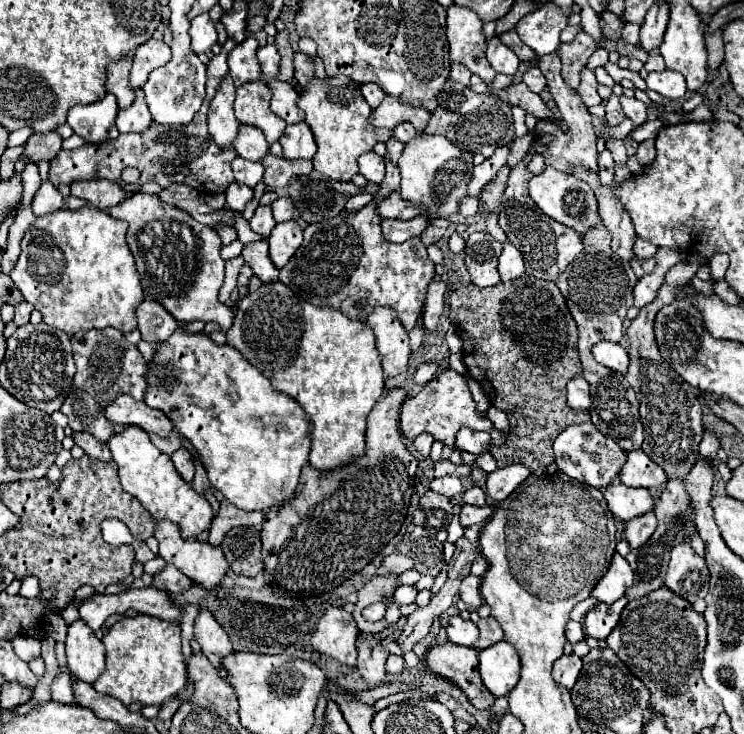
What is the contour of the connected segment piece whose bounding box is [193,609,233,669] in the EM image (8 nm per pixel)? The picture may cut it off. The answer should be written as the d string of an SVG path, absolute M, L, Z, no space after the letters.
M207 609L199 611L193 629L195 629L195 641L201 645L203 655L217 669L221 669L221 659L233 651L225 629L215 621L215 617Z

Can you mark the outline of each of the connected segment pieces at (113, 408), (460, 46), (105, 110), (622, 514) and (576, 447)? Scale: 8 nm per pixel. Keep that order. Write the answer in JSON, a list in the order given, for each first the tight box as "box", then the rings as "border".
[{"box":[105,395,173,437],"border":[[[119,395],[113,403],[105,407],[105,417],[113,425],[139,425],[147,433],[155,433],[159,437],[167,437],[173,427],[171,421],[143,401],[135,401],[131,395]]]},{"box":[446,5,495,85],"border":[[[451,5],[447,9],[446,36],[451,61],[467,65],[467,69],[479,75],[483,83],[491,85],[495,71],[485,59],[487,39],[483,35],[483,21],[479,15],[467,7]]]},{"box":[67,93,117,143],"border":[[[107,93],[103,99],[89,105],[75,105],[67,115],[67,123],[71,129],[87,139],[89,143],[103,143],[107,139],[107,131],[117,117],[117,101],[115,95]]]},{"box":[603,483,655,521],"border":[[[623,483],[609,485],[603,491],[603,497],[607,501],[609,511],[621,521],[629,521],[647,511],[653,511],[653,505],[655,505],[655,501],[647,489],[627,487]]]},{"box":[553,423,627,489],"border":[[[593,423],[567,427],[567,431],[563,431],[555,439],[553,451],[555,451],[555,463],[563,473],[567,473],[575,481],[581,481],[581,483],[597,487],[597,489],[607,487],[619,475],[619,471],[625,463],[625,455],[627,455],[625,451],[619,449],[619,445],[611,437],[601,435],[593,427]]]}]

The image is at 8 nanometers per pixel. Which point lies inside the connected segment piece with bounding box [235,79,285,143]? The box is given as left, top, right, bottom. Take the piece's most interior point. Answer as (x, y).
(252, 102)

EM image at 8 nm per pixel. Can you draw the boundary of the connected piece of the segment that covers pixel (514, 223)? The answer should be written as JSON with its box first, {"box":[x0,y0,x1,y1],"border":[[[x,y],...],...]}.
{"box":[499,139,583,281],"border":[[[535,139],[531,153],[527,153],[511,169],[507,189],[505,189],[505,193],[501,197],[501,205],[499,205],[499,227],[505,231],[507,239],[521,251],[521,255],[525,259],[527,273],[531,273],[537,279],[557,281],[557,277],[565,271],[565,267],[583,251],[583,243],[581,243],[581,237],[575,231],[571,231],[569,227],[563,227],[561,223],[555,223],[553,219],[543,215],[539,211],[539,207],[535,207],[535,203],[531,201],[531,197],[527,193],[527,183],[533,177],[533,173],[527,169],[529,159],[531,159],[533,153],[545,153],[545,149],[547,147],[543,147]]]}

